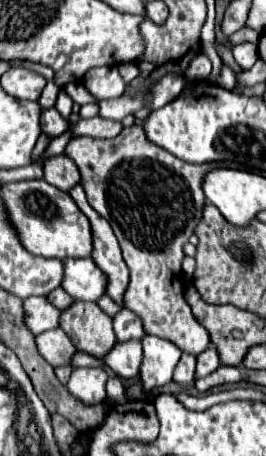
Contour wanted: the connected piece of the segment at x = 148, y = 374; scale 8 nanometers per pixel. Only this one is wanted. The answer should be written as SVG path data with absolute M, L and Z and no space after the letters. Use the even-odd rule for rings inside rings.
M156 335L142 337L142 349L144 361L140 363L140 381L143 383L143 389L150 391L154 387L170 383L176 361L180 359L182 351L172 341Z

